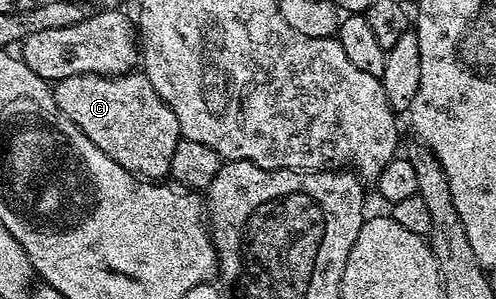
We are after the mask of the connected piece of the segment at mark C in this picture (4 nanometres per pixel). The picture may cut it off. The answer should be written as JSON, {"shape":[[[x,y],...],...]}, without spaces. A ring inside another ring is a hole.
{"shape":[[[145,73],[72,75],[57,82],[53,91],[63,115],[72,119],[72,123],[76,123],[76,127],[80,127],[104,155],[116,159],[120,167],[142,179],[162,179],[169,174],[176,143],[183,140],[183,135],[180,123],[176,123],[176,115],[172,115],[168,103],[156,95],[156,87],[152,87]]]}

